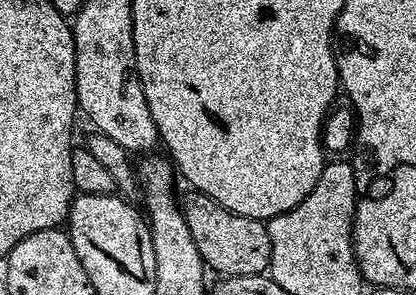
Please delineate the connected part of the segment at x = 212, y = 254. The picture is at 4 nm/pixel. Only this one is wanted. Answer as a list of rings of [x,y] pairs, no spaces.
[[[191,191],[188,194],[182,198],[181,208],[189,223],[189,235],[193,243],[197,243],[203,264],[212,274],[219,273],[215,275],[220,278],[258,277],[270,270],[271,244],[264,222],[231,213],[204,193]]]

